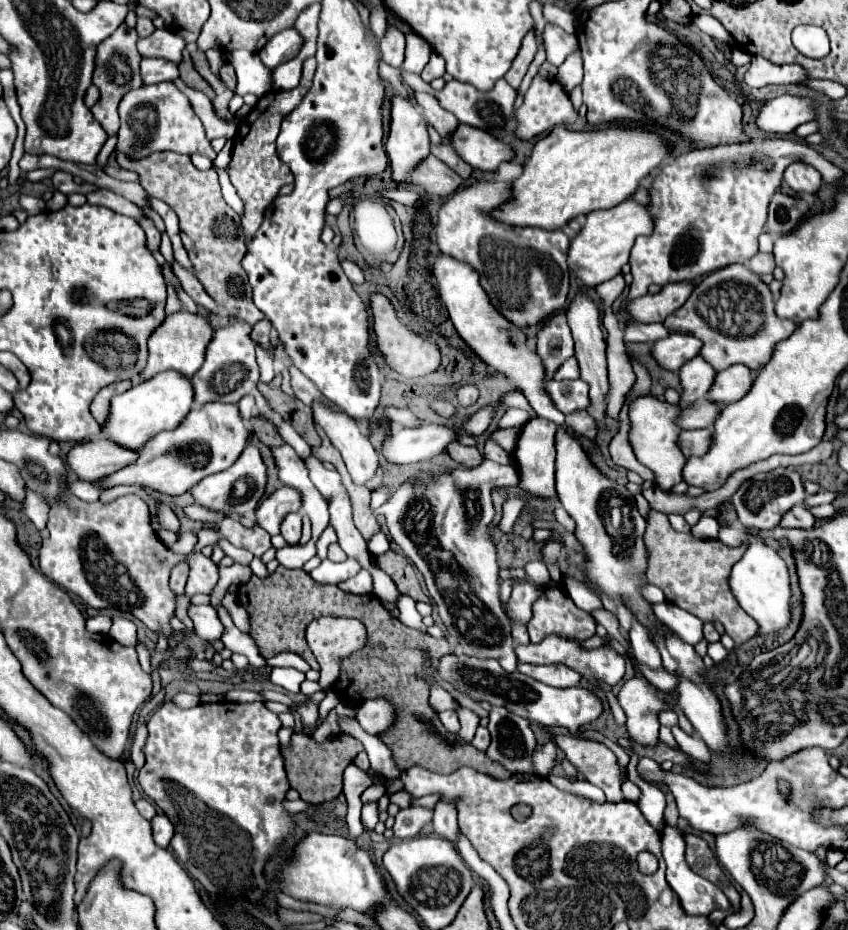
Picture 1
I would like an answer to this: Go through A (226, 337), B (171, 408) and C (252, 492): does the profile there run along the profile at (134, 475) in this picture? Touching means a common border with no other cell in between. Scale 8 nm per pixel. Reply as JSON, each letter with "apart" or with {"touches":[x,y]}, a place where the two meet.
{"A":{"touches":[216,402]},"B":{"touches":[167,430]},"C":{"touches":[221,471]}}

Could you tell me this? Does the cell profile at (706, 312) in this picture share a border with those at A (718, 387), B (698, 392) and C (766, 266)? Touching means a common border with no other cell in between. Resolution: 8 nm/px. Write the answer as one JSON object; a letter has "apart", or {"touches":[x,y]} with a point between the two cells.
{"A":{"touches":[738,363]},"B":{"touches":[708,362]},"C":{"touches":[752,271]}}

